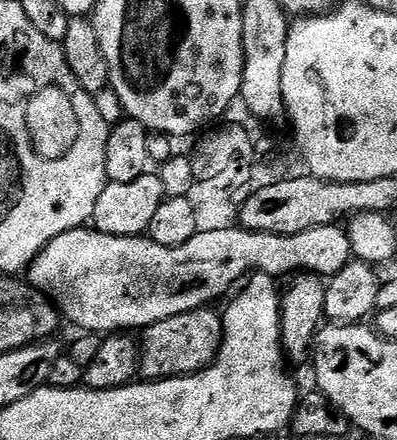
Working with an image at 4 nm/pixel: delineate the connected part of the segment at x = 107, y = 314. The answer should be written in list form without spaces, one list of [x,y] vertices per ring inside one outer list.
[[[340,224],[314,226],[314,230],[302,230],[302,234],[289,236],[247,232],[244,228],[233,226],[210,233],[197,232],[194,238],[190,238],[190,242],[177,248],[158,246],[158,242],[144,236],[111,236],[85,226],[58,234],[58,238],[51,240],[26,269],[26,279],[60,309],[65,321],[73,320],[80,330],[88,334],[116,334],[121,330],[132,330],[128,328],[143,330],[154,322],[211,305],[211,300],[231,290],[235,280],[243,281],[249,274],[261,272],[273,278],[311,274],[331,278],[352,259],[352,243]]]

